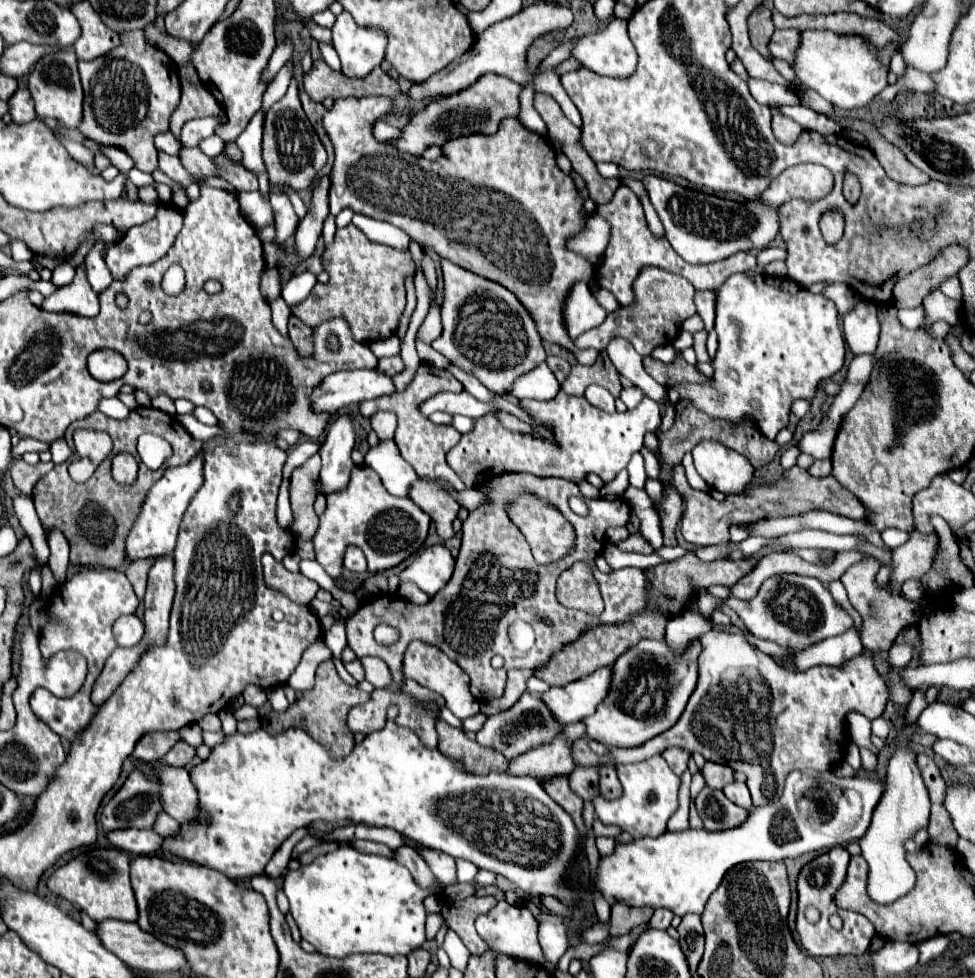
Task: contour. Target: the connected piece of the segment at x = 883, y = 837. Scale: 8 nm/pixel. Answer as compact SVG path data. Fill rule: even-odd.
M901 721L899 735L895 737L895 751L889 759L887 765L887 783L885 791L881 795L881 801L875 807L871 827L867 833L859 839L861 845L861 855L865 857L869 865L869 897L877 903L893 903L895 899L907 895L913 885L915 885L915 875L913 869L909 869L909 863L905 863L905 849L903 843L905 839L911 839L911 835L927 827L929 823L929 793L923 783L921 771L917 767L917 753L909 745L913 737L913 725L909 721Z

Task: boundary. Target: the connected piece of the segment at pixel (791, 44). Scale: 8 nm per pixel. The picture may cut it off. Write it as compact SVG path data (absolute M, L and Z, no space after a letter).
M797 29L775 31L771 41L769 41L769 53L777 59L785 59L787 63L793 63L797 43L799 43L799 31Z

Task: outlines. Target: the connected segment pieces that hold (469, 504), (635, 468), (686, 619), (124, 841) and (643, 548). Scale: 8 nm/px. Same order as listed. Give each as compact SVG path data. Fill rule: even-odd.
M465 489L465 491L461 491L461 493L455 493L455 491L449 491L459 503L463 503L469 511L473 511L473 509L477 509L479 505L483 505L483 503L487 503L487 497L479 491L479 489Z
M633 453L629 465L627 465L627 471L629 471L629 485L631 487L637 487L637 489L643 489L645 485L645 467L643 467L643 457L641 453Z
M681 611L677 617L671 617L667 623L667 639L673 651L677 651L677 655L681 655L687 643L699 639L699 635L703 635L705 631L711 631L711 623L689 611Z
M129 829L129 831L113 831L107 833L109 841L133 855L155 855L161 851L163 845L163 837L159 833L155 833L153 829L145 829L145 831L137 831L137 829Z
M639 533L637 535L629 535L621 543L615 543L615 547L621 549L621 551L627 551L627 553L641 553L641 555L651 555L653 553L651 545Z

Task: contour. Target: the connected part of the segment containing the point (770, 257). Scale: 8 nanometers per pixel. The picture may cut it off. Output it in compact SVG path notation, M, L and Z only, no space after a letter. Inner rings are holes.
M767 247L767 249L759 251L757 257L759 257L759 265L765 265L765 263L771 263L771 261L775 261L775 259L785 259L785 249Z

